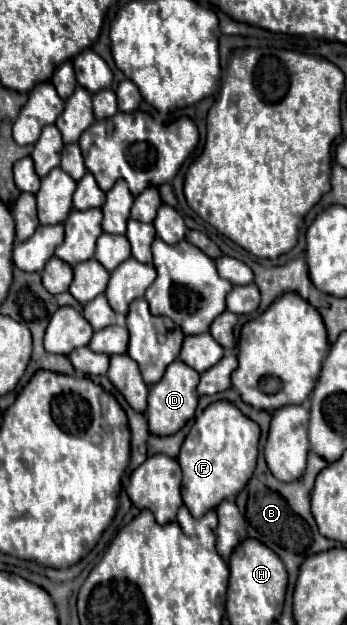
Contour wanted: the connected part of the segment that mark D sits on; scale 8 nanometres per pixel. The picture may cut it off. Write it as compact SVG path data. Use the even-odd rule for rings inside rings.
M175 360L167 366L165 376L161 378L161 382L149 386L149 406L147 406L147 424L151 428L151 432L155 432L155 436L171 436L175 432L179 432L187 420L193 418L195 408L197 408L197 384L199 384L199 374L189 368L187 364L183 364L181 360Z

